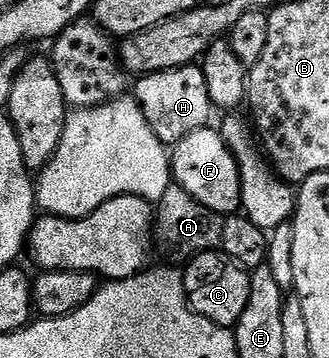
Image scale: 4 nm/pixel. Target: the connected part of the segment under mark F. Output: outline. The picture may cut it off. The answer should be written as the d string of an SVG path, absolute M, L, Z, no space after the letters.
M214 127L193 130L179 144L174 145L171 157L171 174L174 183L190 194L201 206L214 212L235 214L240 211L242 198L242 180L239 177L238 164L229 146L222 140L222 134Z

